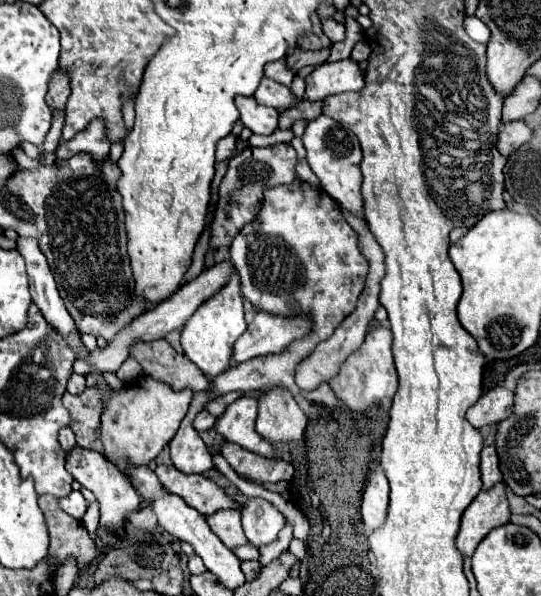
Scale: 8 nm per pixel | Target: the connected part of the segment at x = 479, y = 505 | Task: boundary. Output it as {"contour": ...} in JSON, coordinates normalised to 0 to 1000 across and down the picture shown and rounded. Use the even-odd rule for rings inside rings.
{"contour":[[[930,810],[904,824],[889,824],[856,861],[852,888],[845,898],[848,928],[856,935],[871,935],[908,888],[941,878],[941,864],[945,857]]]}

